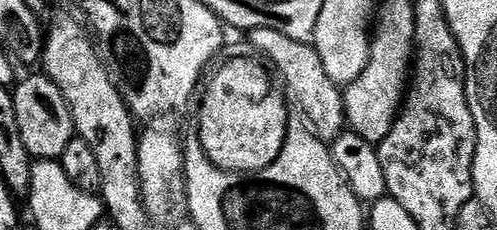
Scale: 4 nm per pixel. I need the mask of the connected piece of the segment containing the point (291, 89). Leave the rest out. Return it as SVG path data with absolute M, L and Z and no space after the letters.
M254 28L248 33L248 43L252 44L254 53L266 56L264 59L270 65L277 64L281 76L285 79L284 91L291 97L292 103L302 108L304 119L308 127L316 132L320 140L332 142L341 137L346 131L345 122L345 98L342 89L331 78L327 78L327 72L323 70L323 64L319 62L319 54L312 44L295 42L295 38L287 38L287 34L279 34L279 30L267 30L266 28Z

